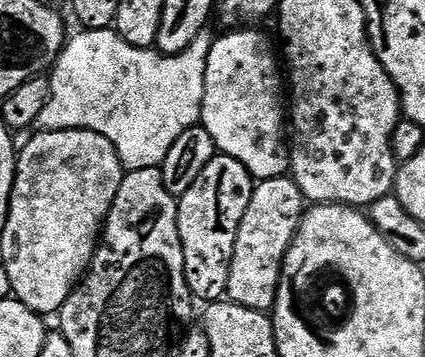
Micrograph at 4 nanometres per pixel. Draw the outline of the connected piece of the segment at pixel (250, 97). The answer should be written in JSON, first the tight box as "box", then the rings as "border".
{"box":[200,26,291,182],"border":[[[241,26],[210,43],[200,127],[211,134],[220,155],[238,160],[254,181],[260,182],[289,172],[291,144],[287,139],[287,112],[281,109],[283,76],[277,73],[279,60],[273,57],[264,34],[253,30]]]}

